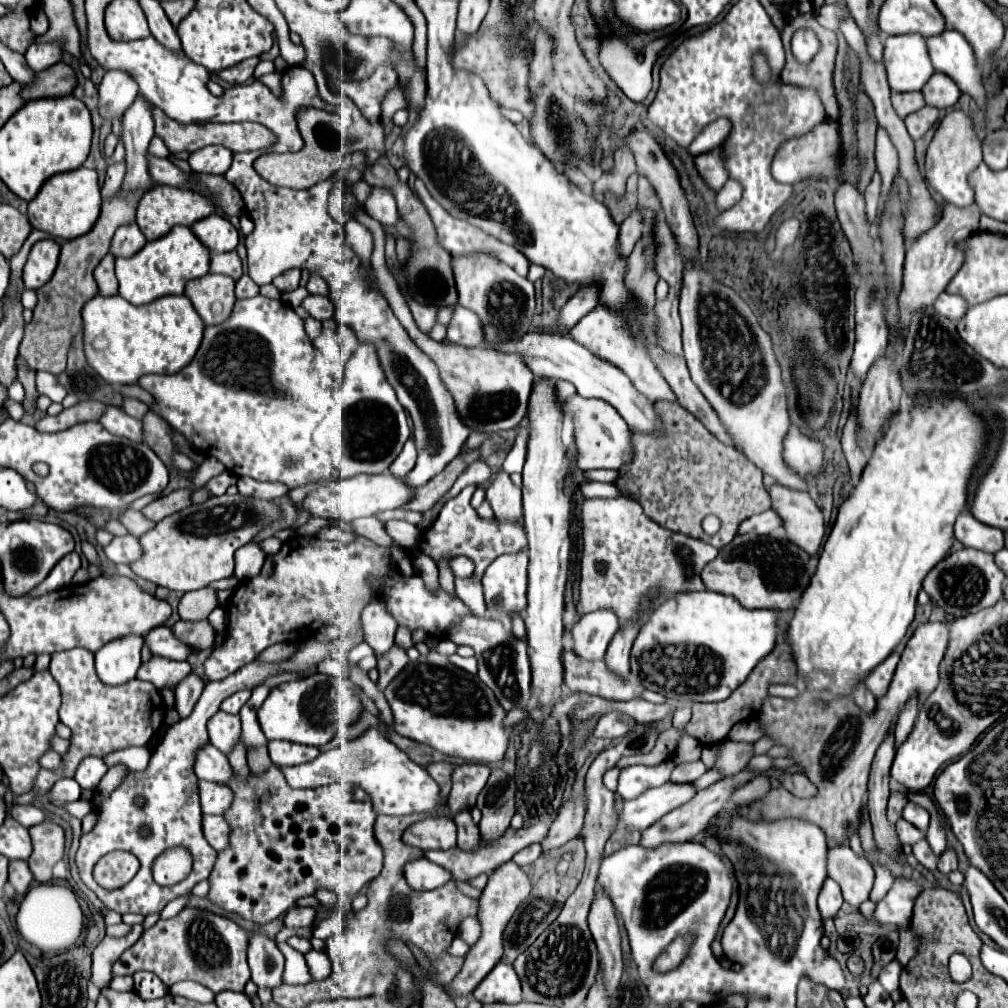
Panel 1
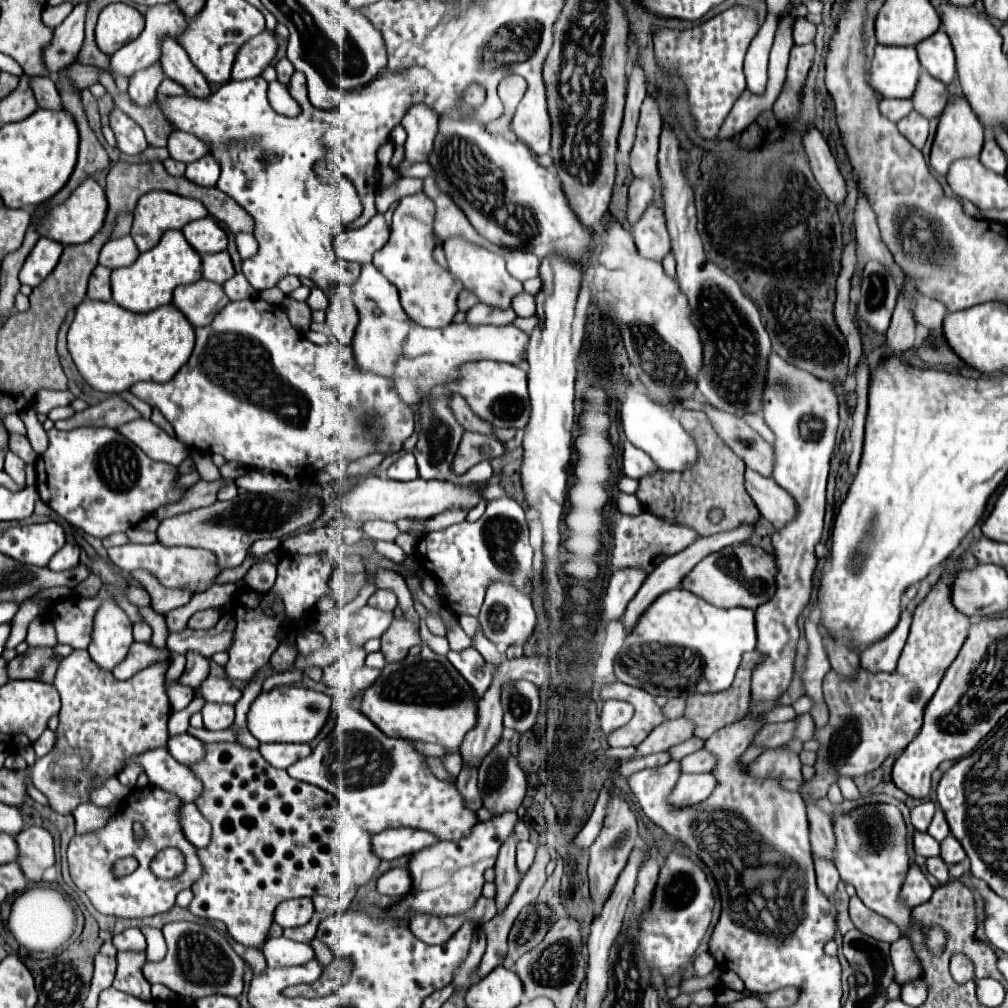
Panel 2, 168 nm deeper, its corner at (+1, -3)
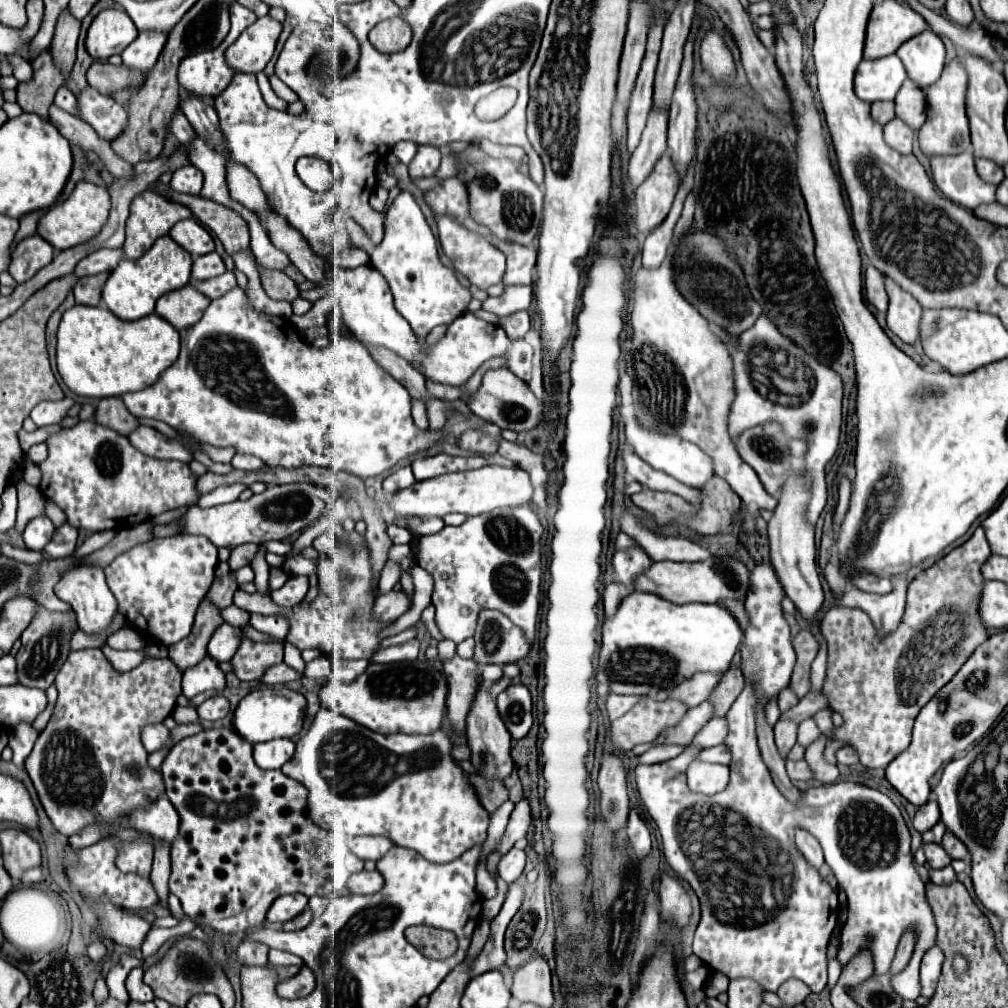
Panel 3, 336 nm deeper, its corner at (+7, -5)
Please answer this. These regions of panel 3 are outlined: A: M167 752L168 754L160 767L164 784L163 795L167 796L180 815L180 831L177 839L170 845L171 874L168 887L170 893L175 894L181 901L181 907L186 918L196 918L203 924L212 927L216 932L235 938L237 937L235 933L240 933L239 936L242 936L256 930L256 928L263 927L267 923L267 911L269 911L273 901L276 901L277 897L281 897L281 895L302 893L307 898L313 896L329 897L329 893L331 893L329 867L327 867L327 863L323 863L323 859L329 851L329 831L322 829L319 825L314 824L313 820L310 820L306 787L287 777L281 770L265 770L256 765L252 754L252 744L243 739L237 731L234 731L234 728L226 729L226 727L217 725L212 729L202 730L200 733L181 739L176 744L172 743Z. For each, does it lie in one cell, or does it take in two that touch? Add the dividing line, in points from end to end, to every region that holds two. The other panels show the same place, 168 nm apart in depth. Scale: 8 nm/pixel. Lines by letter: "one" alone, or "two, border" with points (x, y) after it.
A: one

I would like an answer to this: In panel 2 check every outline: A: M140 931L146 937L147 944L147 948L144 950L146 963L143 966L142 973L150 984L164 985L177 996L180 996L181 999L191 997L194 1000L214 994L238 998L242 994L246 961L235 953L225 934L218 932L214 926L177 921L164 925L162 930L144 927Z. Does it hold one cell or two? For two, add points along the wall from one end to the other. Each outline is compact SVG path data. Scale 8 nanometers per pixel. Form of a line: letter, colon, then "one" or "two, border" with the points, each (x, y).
A: two, border (162, 930), (165, 941), (165, 953), (158, 961), (146, 962)

